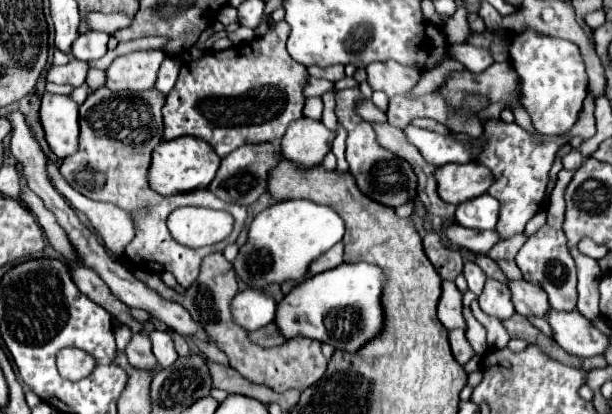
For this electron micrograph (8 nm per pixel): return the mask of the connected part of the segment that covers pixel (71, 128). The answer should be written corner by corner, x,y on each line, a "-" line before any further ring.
45,91
41,99
41,123
45,129
45,139
51,151
65,159
75,153
79,137
79,105
69,95
57,95

